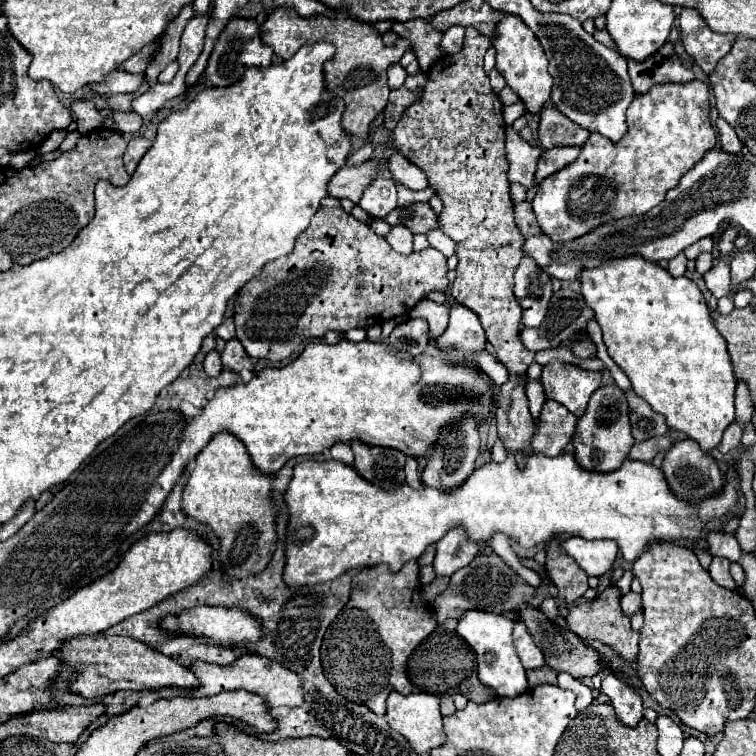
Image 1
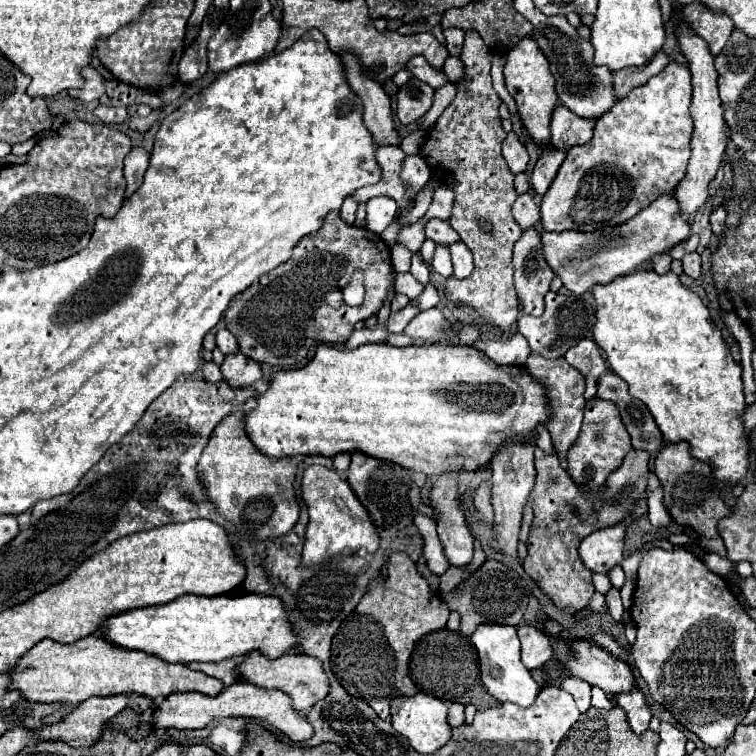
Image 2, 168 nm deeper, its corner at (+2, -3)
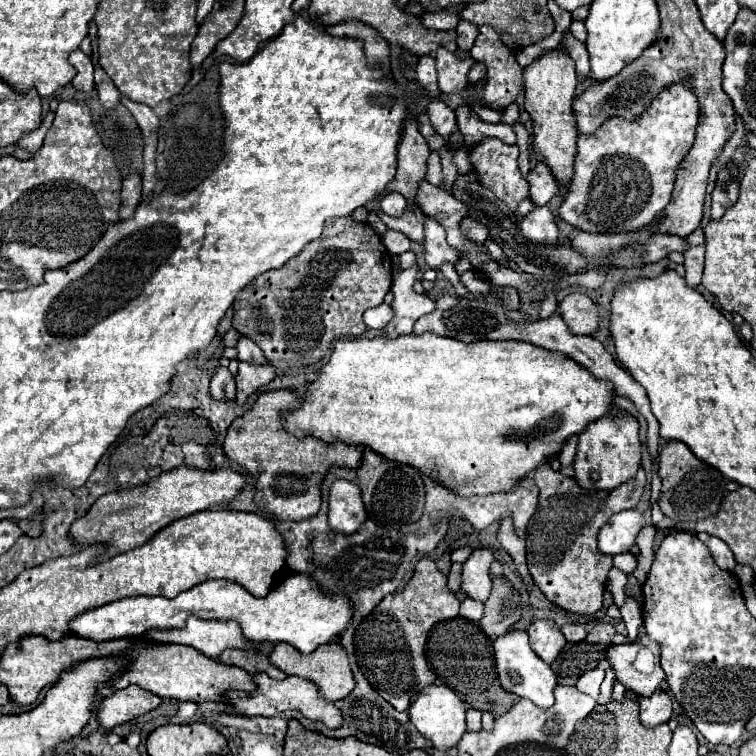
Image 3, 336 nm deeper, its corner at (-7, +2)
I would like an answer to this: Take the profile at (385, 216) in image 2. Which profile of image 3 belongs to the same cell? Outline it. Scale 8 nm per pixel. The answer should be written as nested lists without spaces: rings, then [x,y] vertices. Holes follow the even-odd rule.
[[[397,192],[385,194],[379,204],[381,204],[381,210],[385,214],[389,214],[389,216],[401,216],[403,210],[405,210],[405,198],[401,194],[397,194]]]

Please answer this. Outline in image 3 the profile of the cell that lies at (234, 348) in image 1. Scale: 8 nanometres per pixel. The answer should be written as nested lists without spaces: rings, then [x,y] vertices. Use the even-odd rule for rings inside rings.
[[[239,362],[239,372],[235,376],[237,382],[237,402],[243,406],[245,400],[259,388],[269,384],[275,378],[275,368],[271,364],[253,364]]]

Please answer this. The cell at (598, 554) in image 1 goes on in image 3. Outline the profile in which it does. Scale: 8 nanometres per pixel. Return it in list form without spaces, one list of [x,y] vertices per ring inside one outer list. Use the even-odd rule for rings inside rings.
[[[623,510],[613,514],[609,522],[599,530],[599,536],[597,536],[599,550],[609,556],[629,552],[643,524],[645,524],[645,518],[639,510]]]

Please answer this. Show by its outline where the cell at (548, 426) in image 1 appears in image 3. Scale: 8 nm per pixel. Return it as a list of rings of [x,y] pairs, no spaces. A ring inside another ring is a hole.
[[[543,462],[535,470],[535,484],[539,488],[539,506],[535,516],[531,518],[531,524],[527,528],[527,564],[531,578],[539,586],[539,590],[551,600],[553,604],[561,606],[563,610],[577,612],[577,614],[595,614],[603,604],[603,592],[606,589],[607,574],[613,568],[613,556],[601,554],[597,548],[597,532],[599,528],[619,510],[635,508],[643,490],[645,490],[645,470],[639,468],[635,478],[621,484],[615,490],[597,490],[591,496],[591,490],[583,490],[573,478],[555,472],[547,462]]]

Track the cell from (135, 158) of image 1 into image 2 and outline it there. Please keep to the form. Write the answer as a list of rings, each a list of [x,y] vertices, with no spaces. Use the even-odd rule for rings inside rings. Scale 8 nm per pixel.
[[[142,147],[132,149],[126,155],[126,159],[124,159],[124,179],[126,179],[124,199],[128,199],[142,185],[144,173],[148,169],[148,159],[150,159],[150,155]]]

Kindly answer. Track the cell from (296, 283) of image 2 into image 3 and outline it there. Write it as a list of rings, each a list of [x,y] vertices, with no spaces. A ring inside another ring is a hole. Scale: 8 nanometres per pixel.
[[[351,216],[327,220],[323,236],[311,240],[295,260],[275,272],[265,272],[235,296],[233,328],[251,338],[275,368],[309,366],[329,356],[331,344],[341,336],[361,336],[367,328],[361,320],[367,308],[379,306],[391,290],[391,260],[381,236],[369,224],[357,224]]]

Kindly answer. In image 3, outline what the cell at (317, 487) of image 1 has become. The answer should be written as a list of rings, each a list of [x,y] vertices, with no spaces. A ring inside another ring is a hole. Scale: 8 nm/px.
[[[335,480],[329,488],[329,526],[333,532],[349,536],[367,520],[361,490],[349,480]]]

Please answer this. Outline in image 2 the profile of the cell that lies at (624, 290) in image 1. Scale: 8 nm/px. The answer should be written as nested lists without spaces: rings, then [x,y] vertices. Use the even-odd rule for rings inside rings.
[[[634,271],[626,277],[618,277],[616,281],[610,281],[610,285],[596,285],[592,289],[594,293],[594,299],[596,299],[596,323],[594,323],[594,341],[598,343],[598,347],[602,347],[606,351],[606,357],[608,357],[608,363],[612,367],[612,371],[616,375],[620,375],[628,387],[630,387],[630,393],[632,397],[640,399],[652,413],[662,437],[666,443],[678,443],[678,441],[686,441],[690,445],[690,455],[708,463],[714,471],[714,477],[718,481],[724,481],[728,485],[732,483],[740,483],[746,473],[748,473],[748,467],[750,467],[750,439],[748,439],[748,433],[744,431],[744,409],[746,409],[746,401],[744,401],[744,389],[742,389],[742,365],[732,357],[730,353],[730,347],[728,343],[724,341],[722,337],[722,329],[714,323],[712,319],[712,313],[704,307],[702,299],[686,289],[678,275],[674,275],[672,271],[666,273],[666,275],[658,275],[654,271]]]

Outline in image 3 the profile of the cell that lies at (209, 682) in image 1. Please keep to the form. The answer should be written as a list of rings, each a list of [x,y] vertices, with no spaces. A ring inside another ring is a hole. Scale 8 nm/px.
[[[337,642],[323,644],[323,646],[315,648],[311,654],[299,654],[295,648],[291,648],[287,644],[275,644],[273,650],[271,650],[271,654],[269,654],[269,660],[271,660],[273,666],[277,666],[287,676],[299,676],[303,680],[311,680],[319,688],[319,696],[325,698],[325,700],[329,700],[329,702],[341,700],[355,686],[347,654],[345,654],[345,650]]]

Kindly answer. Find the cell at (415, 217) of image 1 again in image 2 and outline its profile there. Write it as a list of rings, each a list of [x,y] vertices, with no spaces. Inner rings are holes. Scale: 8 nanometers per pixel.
[[[430,219],[426,225],[426,237],[432,239],[434,243],[456,243],[460,241],[460,235],[450,227],[450,223],[442,221],[442,219]]]

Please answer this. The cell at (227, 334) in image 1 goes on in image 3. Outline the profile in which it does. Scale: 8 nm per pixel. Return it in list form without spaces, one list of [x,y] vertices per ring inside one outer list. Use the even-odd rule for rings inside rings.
[[[239,336],[235,350],[237,350],[237,358],[239,360],[247,360],[247,362],[267,362],[267,358],[259,350],[259,346],[253,340],[249,340],[247,336]]]

